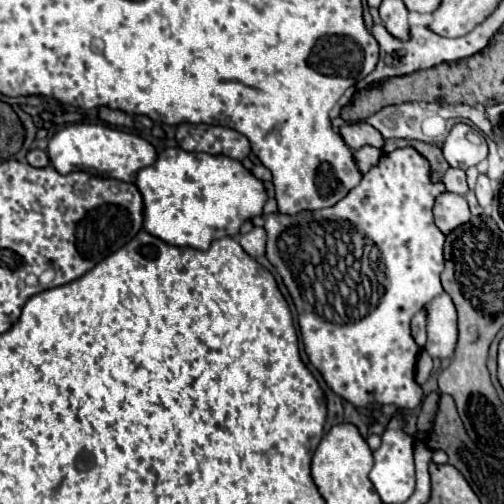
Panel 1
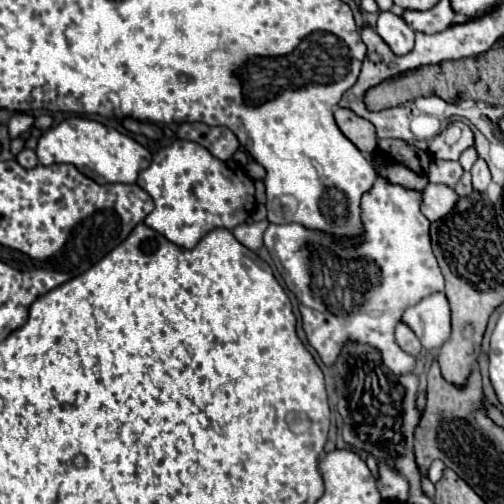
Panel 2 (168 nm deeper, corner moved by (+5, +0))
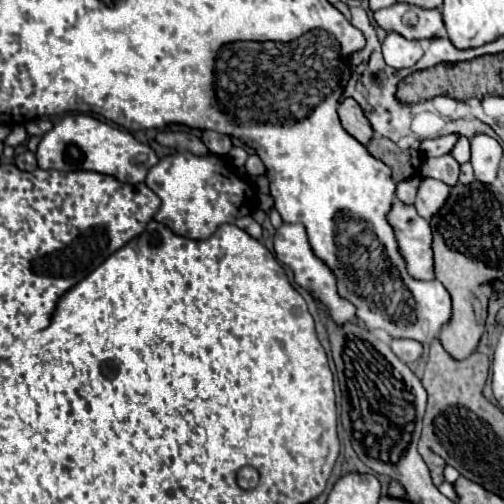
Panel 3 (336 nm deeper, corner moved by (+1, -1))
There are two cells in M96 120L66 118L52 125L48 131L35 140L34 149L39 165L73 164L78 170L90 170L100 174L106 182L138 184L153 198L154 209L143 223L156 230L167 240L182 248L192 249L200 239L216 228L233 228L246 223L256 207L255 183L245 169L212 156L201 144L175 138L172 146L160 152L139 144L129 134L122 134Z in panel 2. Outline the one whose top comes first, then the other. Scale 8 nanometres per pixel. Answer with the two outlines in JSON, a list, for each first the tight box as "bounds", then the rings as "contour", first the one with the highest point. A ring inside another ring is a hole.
[{"bounds":[34,118,153,184],"contour":[[[66,118],[59,124],[52,125],[48,131],[35,140],[34,149],[39,165],[52,166],[52,164],[73,164],[78,170],[90,170],[100,174],[106,182],[122,182],[121,184],[134,184],[139,172],[148,168],[153,159],[152,150],[139,144],[129,134],[122,134],[110,126],[96,120]]]},{"bounds":[136,138,256,249],"contour":[[[175,138],[172,146],[152,152],[150,166],[139,172],[136,184],[153,198],[154,209],[143,223],[182,248],[192,249],[216,228],[233,228],[246,223],[256,207],[255,183],[245,169],[212,156],[201,144]]]}]

